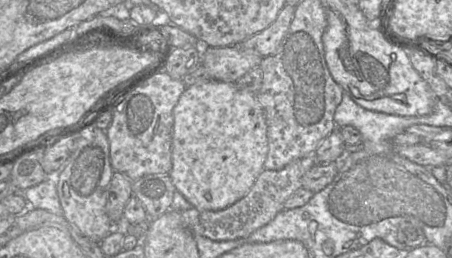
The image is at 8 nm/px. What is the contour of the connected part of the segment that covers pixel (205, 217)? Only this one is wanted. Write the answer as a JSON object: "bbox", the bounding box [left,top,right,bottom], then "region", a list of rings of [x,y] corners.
{"bbox":[180,152,316,241],"region":[[[315,152],[296,159],[281,170],[264,169],[250,191],[233,205],[218,211],[198,210],[192,207],[180,212],[182,222],[192,233],[213,241],[228,241],[248,237],[272,221],[284,209],[285,201],[302,187],[303,176],[316,165]]]}

